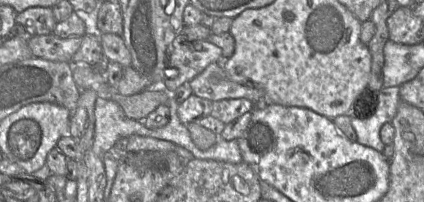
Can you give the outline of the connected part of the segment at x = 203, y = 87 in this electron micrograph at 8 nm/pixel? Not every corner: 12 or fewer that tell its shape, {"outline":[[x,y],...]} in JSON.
{"outline":[[211,63],[189,85],[212,101],[246,98],[267,103],[263,89],[228,78]]}

